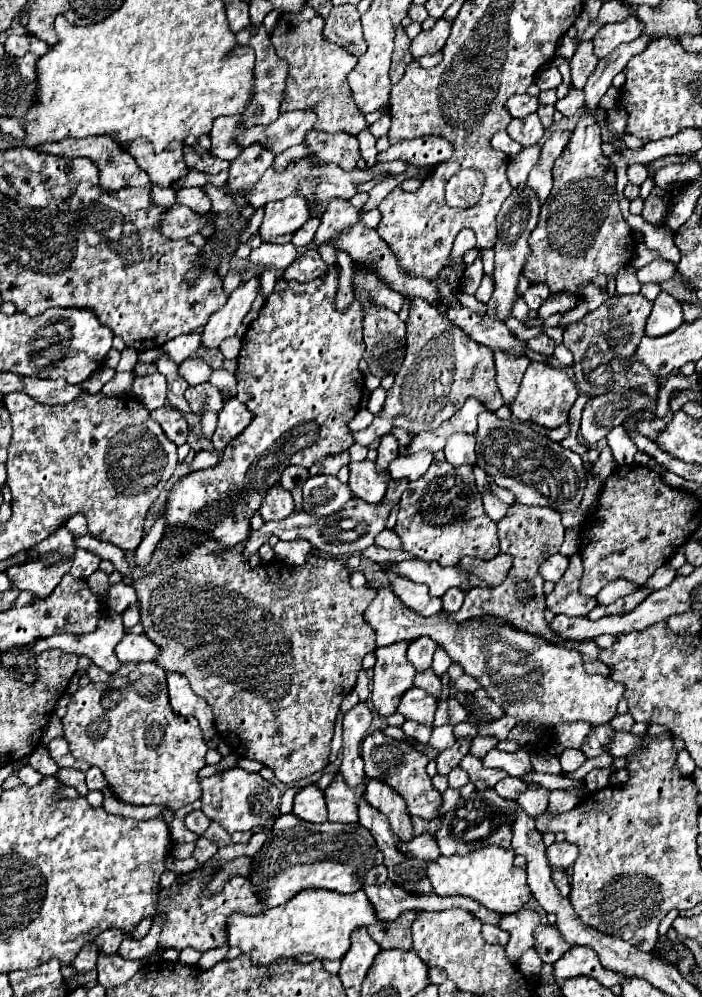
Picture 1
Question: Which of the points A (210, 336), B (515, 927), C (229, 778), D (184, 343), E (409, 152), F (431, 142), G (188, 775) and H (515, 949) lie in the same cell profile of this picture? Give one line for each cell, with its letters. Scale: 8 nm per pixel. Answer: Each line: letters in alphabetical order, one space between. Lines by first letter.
A
B H
C
D
E F
G

